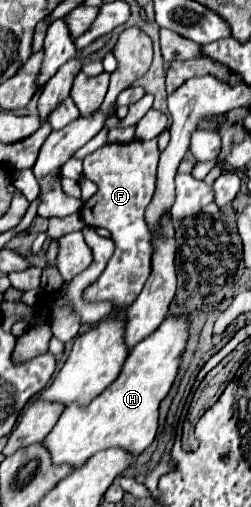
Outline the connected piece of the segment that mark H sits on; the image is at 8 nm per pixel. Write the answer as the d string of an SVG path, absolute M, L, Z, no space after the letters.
M187 314L179 318L167 316L151 336L141 340L129 352L121 376L101 396L93 398L87 406L69 404L51 434L43 440L43 444L49 446L53 462L67 462L77 468L95 452L113 446L125 448L139 456L155 440L159 426L159 404L169 394L181 368L181 356L189 340L189 328L191 320Z

